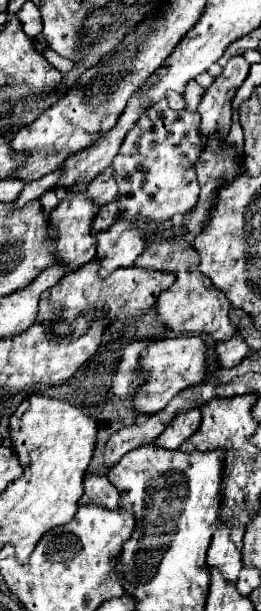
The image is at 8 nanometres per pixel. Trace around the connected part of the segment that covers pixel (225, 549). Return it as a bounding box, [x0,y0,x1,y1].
[206,523,244,583]

